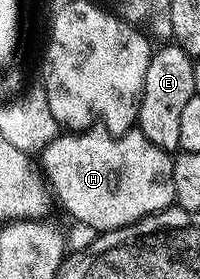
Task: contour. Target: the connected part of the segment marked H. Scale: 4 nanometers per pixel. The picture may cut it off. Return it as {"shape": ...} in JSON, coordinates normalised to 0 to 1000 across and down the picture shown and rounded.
{"shape":[[[440,462],[390,477],[315,477],[205,548],[205,606],[270,703],[395,799],[510,835],[640,814],[735,771],[775,771],[875,728],[865,663],[870,566],[810,541],[745,491],[660,462],[615,484],[555,484],[530,462]]]}

